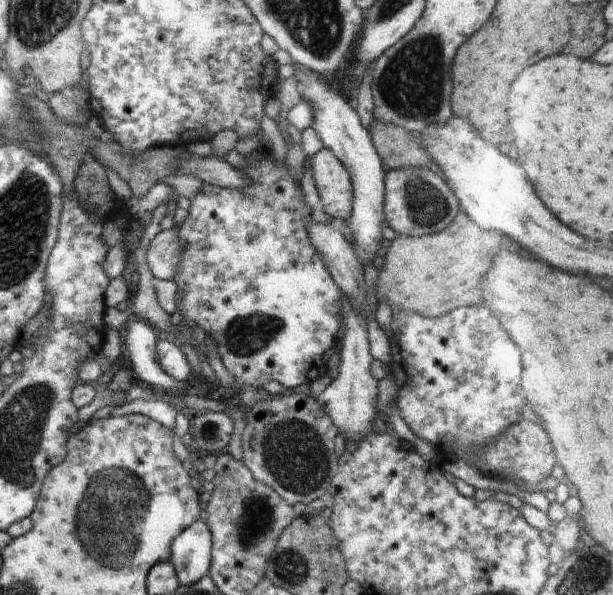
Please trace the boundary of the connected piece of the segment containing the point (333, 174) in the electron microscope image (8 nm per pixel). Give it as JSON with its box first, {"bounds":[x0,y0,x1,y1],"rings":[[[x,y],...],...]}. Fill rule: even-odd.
{"bounds":[311,147,354,220],"rings":[[[327,147],[311,157],[311,166],[324,212],[341,220],[349,220],[354,194],[348,170]]]}

